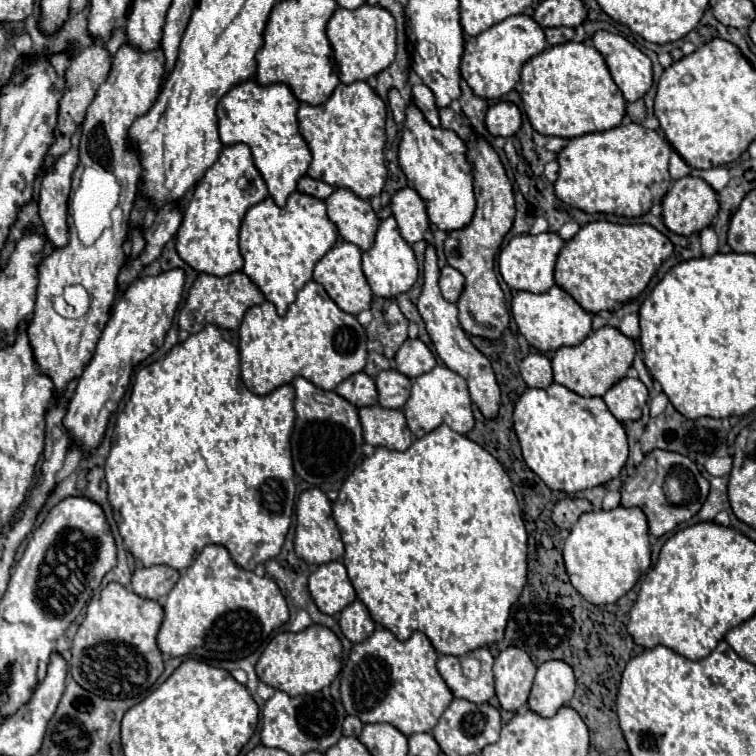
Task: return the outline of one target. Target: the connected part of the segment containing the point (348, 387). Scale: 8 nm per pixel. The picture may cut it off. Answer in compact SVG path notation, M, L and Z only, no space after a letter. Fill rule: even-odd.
M364 372L352 374L344 382L340 382L340 386L336 386L336 394L346 398L356 408L378 404L378 394L376 394L374 380Z

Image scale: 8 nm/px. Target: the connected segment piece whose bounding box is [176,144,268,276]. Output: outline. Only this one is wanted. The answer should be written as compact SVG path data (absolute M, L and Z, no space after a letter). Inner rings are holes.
M234 144L220 152L218 160L206 170L198 182L192 200L186 204L182 226L176 234L176 250L180 258L200 274L228 276L242 270L242 256L238 250L238 230L248 208L262 202L268 196L266 182L252 162L250 148L246 144ZM246 178L248 186L240 188L238 180Z

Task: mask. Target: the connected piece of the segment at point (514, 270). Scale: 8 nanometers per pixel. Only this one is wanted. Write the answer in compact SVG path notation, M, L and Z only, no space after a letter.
M544 232L538 236L514 236L508 246L500 252L498 258L498 270L504 278L504 282L514 290L514 292L532 292L532 294L542 294L554 286L554 264L556 256L562 250L564 242L560 240L558 234L554 232Z

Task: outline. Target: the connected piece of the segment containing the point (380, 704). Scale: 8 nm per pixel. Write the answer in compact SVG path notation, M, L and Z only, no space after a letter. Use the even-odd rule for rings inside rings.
M376 628L370 638L354 644L346 668L340 672L340 696L346 714L360 718L362 724L388 722L404 736L430 732L454 698L436 670L436 660L438 654L422 632L400 642L390 630Z

